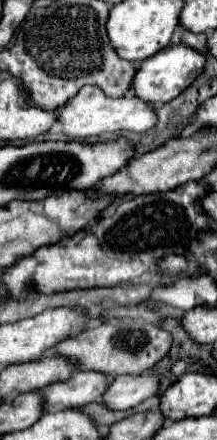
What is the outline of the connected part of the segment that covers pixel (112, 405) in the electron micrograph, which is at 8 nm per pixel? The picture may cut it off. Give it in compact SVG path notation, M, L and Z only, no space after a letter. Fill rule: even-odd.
M143 373L137 377L121 375L109 383L107 391L101 397L101 403L111 411L127 411L139 405L143 399L155 395L157 387L159 387L159 381L153 381L149 373Z

